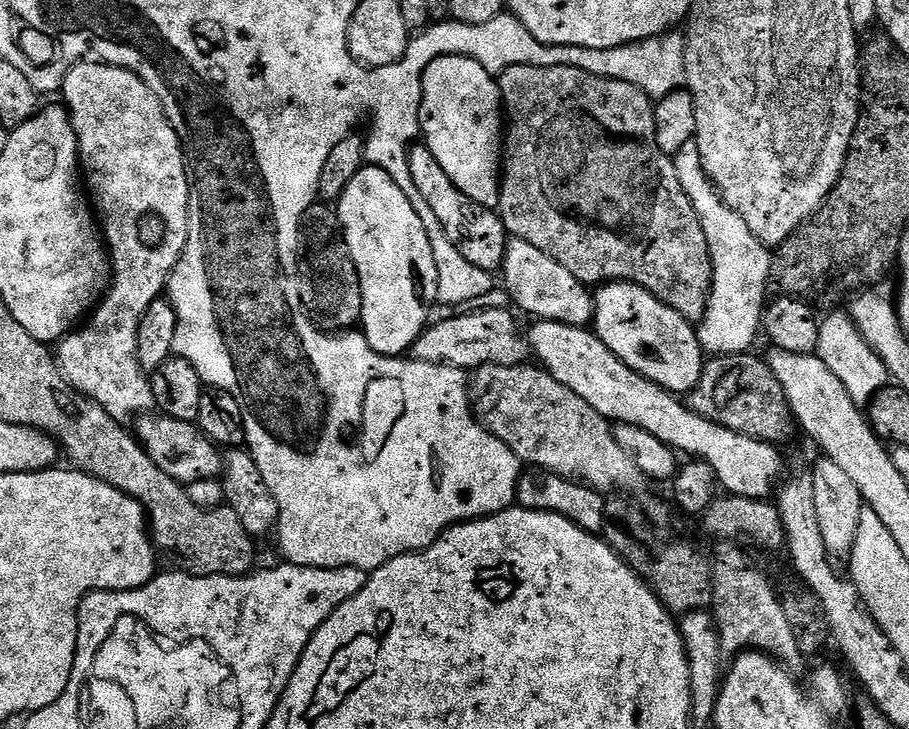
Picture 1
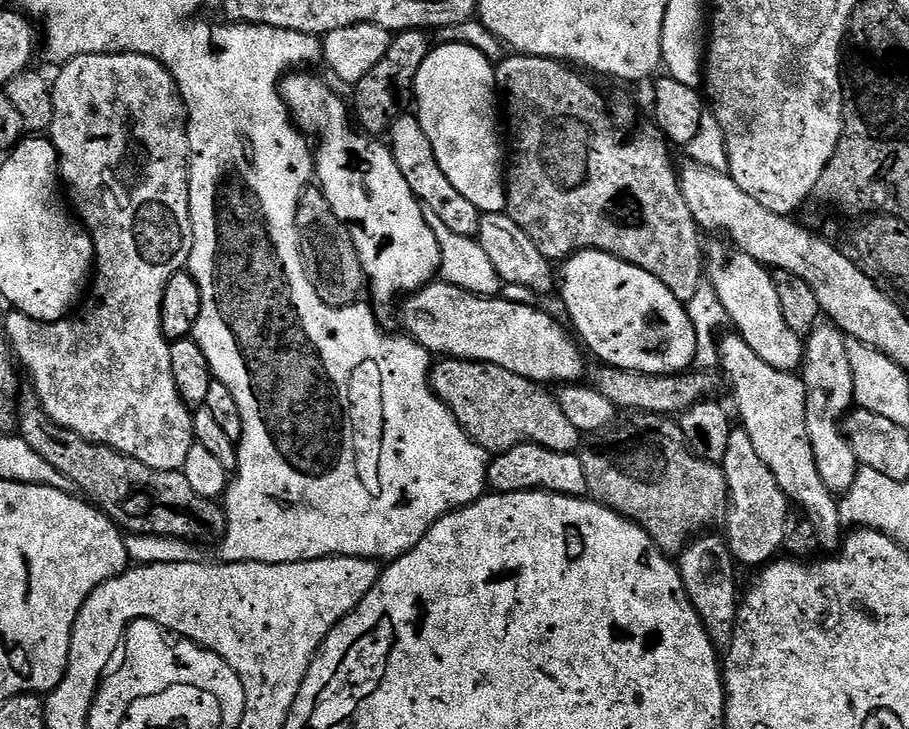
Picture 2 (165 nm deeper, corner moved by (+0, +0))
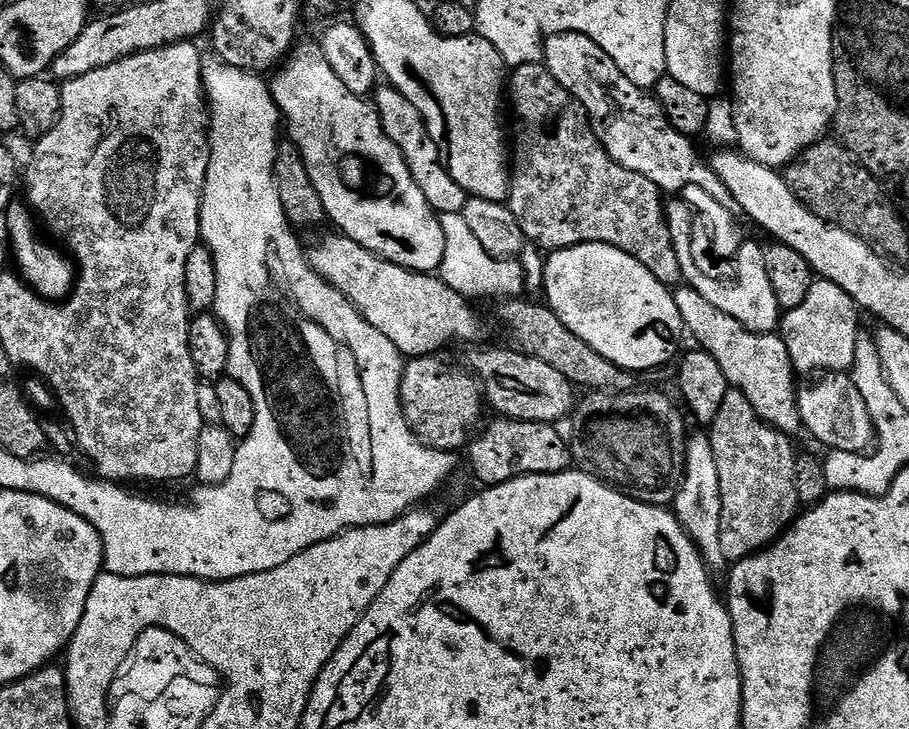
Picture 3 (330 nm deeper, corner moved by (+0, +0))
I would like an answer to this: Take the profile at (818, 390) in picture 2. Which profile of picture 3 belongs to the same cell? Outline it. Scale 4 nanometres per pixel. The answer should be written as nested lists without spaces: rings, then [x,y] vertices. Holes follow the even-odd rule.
[[[813,279],[810,294],[806,294],[802,306],[787,309],[780,318],[778,335],[786,342],[792,367],[800,374],[848,372],[854,362],[858,334],[862,331],[860,316],[861,309],[856,307],[842,286],[829,280]]]

